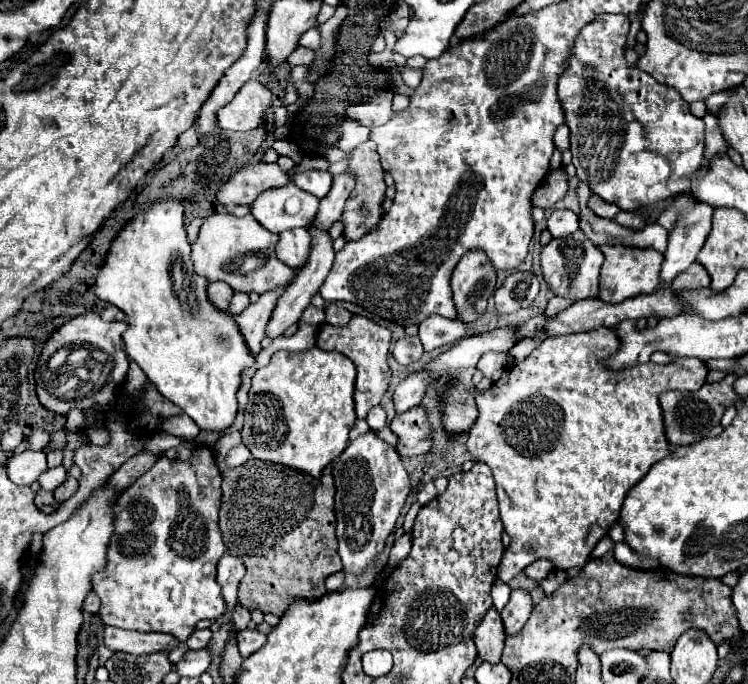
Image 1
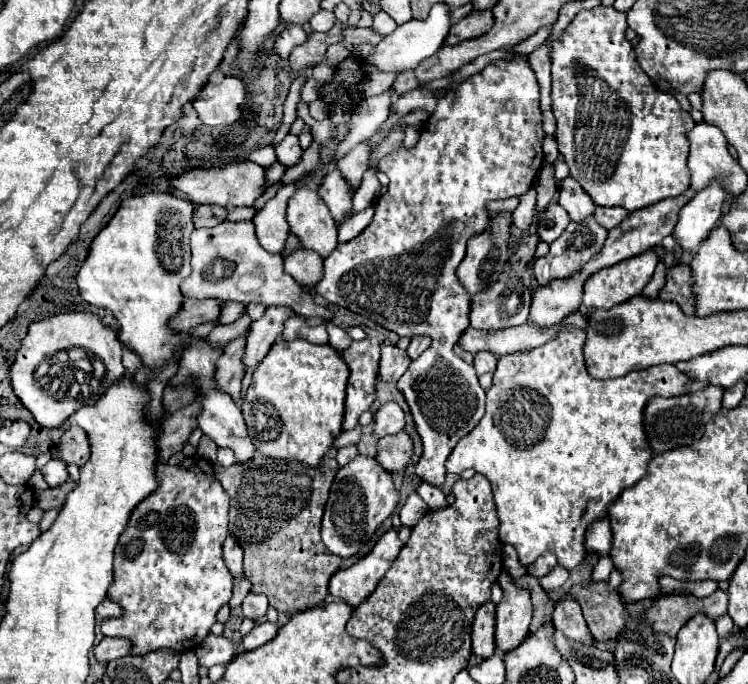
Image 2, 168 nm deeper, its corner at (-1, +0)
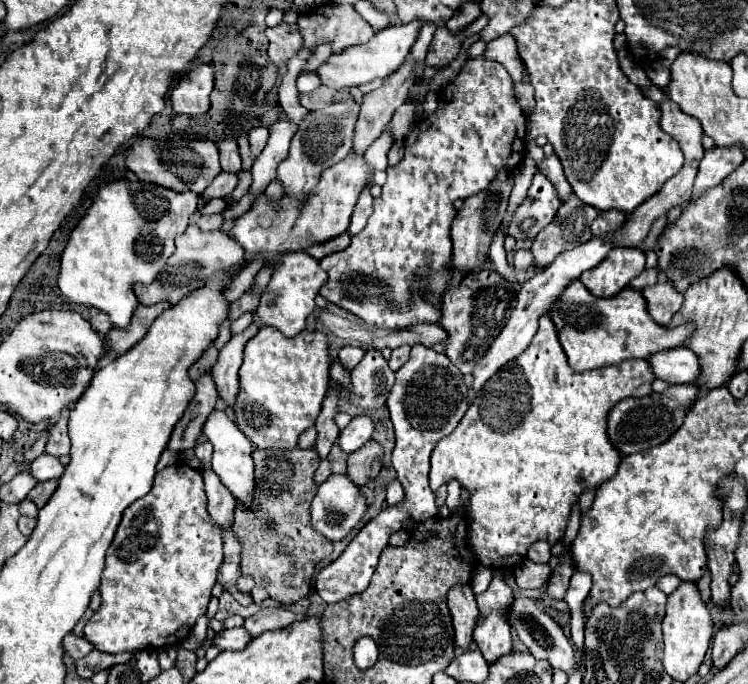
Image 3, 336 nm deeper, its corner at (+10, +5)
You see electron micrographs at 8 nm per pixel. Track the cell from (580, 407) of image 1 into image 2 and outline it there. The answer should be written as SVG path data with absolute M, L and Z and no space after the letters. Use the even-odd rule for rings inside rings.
M568 326L568 328L560 328L556 338L552 338L548 344L542 344L540 348L534 348L532 352L502 356L498 360L498 368L494 372L494 382L492 382L494 386L490 386L490 390L486 392L486 414L484 414L484 418L476 424L476 428L468 436L464 436L454 446L452 454L446 460L446 472L448 474L462 474L464 470L472 468L478 474L484 474L488 478L492 492L494 492L494 504L496 504L498 520L500 520L498 538L500 538L502 544L512 544L516 548L522 566L534 564L534 560L544 552L556 554L558 564L562 564L568 570L572 570L574 566L578 566L584 560L584 532L586 532L588 524L598 520L598 518L604 518L608 504L612 500L616 500L622 490L634 486L646 474L646 466L652 458L652 450L646 442L646 434L644 434L644 428L642 428L642 412L644 412L648 398L652 398L654 394L682 394L686 384L688 384L688 376L682 374L672 364L662 364L662 366L652 366L648 370L628 372L626 376L620 376L620 378L614 378L614 380L596 380L586 372L586 364L584 364L584 356L582 356L584 342L586 342L584 330L580 330L576 326Z

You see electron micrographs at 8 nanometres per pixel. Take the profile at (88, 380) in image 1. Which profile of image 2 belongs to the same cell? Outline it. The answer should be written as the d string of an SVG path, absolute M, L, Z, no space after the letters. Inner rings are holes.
M64 312L32 322L26 338L22 340L20 350L16 352L16 360L8 370L8 378L14 394L24 404L24 408L32 412L34 420L44 428L58 428L78 408L96 404L98 398L106 392L106 388L122 374L124 374L122 344L118 340L118 332L106 328L98 316L86 312ZM70 348L84 348L88 354L96 356L106 368L104 376L94 378L90 366L86 366L88 370L76 370L74 366L66 366L66 364L50 366L44 376L38 376L38 368L44 362L48 362L56 352Z

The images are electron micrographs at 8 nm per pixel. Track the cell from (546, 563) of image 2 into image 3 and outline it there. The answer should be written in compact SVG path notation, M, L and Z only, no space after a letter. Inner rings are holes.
M537 541L529 547L527 551L527 559L531 559L533 563L547 563L551 559L551 553L549 553L551 545L545 543L545 541Z

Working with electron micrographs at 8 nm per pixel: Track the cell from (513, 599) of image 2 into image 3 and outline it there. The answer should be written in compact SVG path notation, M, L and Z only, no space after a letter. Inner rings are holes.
M493 571L489 589L485 591L485 595L477 595L477 605L483 619L477 623L473 639L489 663L513 649L509 625L509 611L513 599L515 595L505 583L501 571Z

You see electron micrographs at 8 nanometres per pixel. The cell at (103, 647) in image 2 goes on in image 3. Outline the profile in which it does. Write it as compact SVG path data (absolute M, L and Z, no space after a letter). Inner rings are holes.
M67 635L65 637L65 643L63 643L63 647L65 647L65 651L77 661L77 659L83 659L85 655L89 655L95 647L93 647L93 643L89 643L85 637L77 637L77 635Z

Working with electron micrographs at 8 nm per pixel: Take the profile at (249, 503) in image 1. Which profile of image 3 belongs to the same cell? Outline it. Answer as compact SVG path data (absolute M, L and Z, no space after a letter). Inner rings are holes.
M255 449L253 451L255 461L255 483L257 491L253 501L257 503L255 509L247 511L239 501L235 505L235 523L233 533L241 545L241 571L243 575L249 575L257 587L265 589L273 601L279 601L283 605L297 603L299 599L307 597L311 593L311 583L317 565L327 559L333 551L331 543L313 531L309 523L309 505L317 493L317 483L313 479L321 459L315 449L293 449L293 451L277 451L277 449Z

